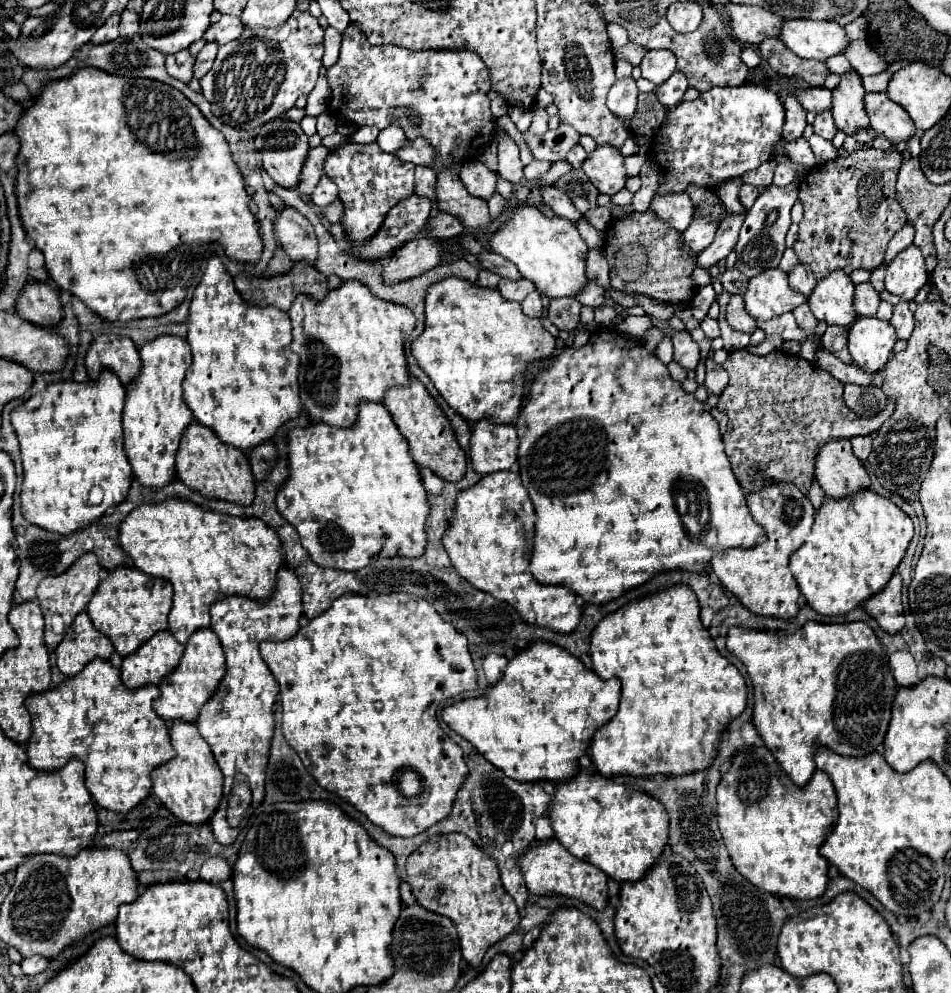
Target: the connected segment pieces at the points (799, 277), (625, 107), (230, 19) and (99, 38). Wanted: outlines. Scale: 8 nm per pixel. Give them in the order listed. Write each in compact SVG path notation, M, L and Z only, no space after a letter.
M798 263L788 273L788 281L790 281L790 287L800 291L802 295L810 295L814 285L816 285L816 277L812 275L812 271L808 271L808 267L804 267L804 263Z
M632 77L618 79L608 93L608 109L622 121L628 121L636 111L636 97L638 97L636 81Z
M222 15L218 23L212 23L208 27L208 31L204 33L206 41L214 41L218 45L226 45L228 41L238 39L238 35L242 35L244 31L244 23L240 23L240 17L236 15Z
M110 15L106 19L106 23L96 31L96 35L92 37L94 43L106 43L110 39L116 39L120 33L118 33L118 23L120 23L120 15Z

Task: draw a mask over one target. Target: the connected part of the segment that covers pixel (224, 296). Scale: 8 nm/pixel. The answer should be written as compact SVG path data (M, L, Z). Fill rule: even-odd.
M210 255L208 259L208 267L206 267L206 273L202 275L202 281L198 283L196 291L194 291L194 297L190 301L190 311L188 311L188 335L186 335L190 347L192 347L192 365L190 369L186 371L186 377L184 377L184 401L188 403L188 407L192 409L194 417L198 423L214 429L214 433L228 445L234 445L242 451L248 451L256 445L260 445L262 441L270 439L274 435L274 431L286 423L288 419L294 419L298 417L300 413L300 395L298 395L298 365L300 365L300 359L298 355L290 355L290 351L286 353L286 349L290 347L292 343L292 325L290 325L290 319L288 319L288 313L286 311L276 311L276 307L252 307L250 303L244 303L244 299L240 299L240 293L236 291L234 287L234 281L230 277L230 273L224 269L222 261L218 259L218 255Z

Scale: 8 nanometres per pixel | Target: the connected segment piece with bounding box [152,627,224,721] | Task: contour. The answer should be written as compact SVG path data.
M202 627L200 631L194 631L190 635L188 643L184 645L184 655L178 667L162 679L160 697L154 699L152 707L166 721L172 721L172 719L196 721L200 707L212 697L222 675L224 675L224 653L222 653L220 639L212 629Z

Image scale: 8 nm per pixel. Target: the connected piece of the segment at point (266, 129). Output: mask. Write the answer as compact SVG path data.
M272 119L268 121L256 135L256 149L262 153L262 167L266 173L284 189L294 189L300 183L300 173L304 167L304 161L308 157L308 137L300 129L298 123L288 119Z

